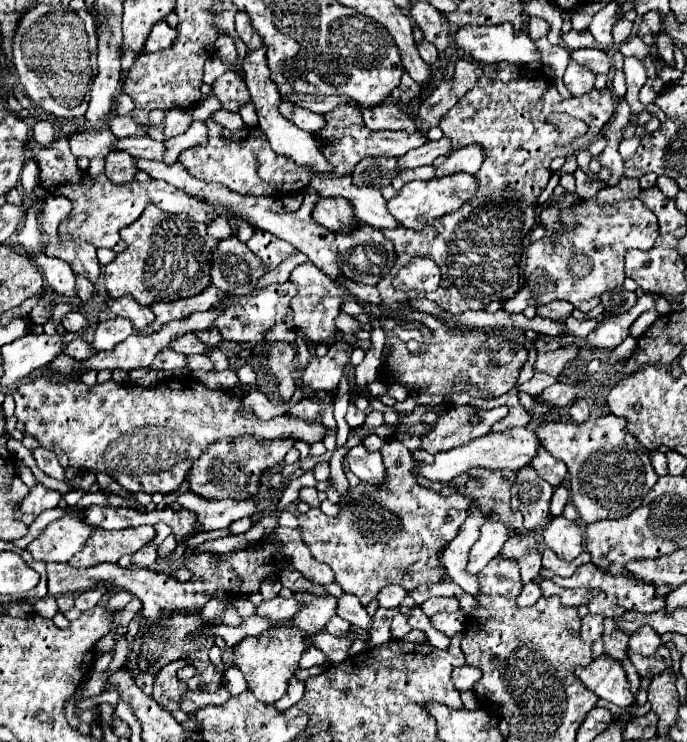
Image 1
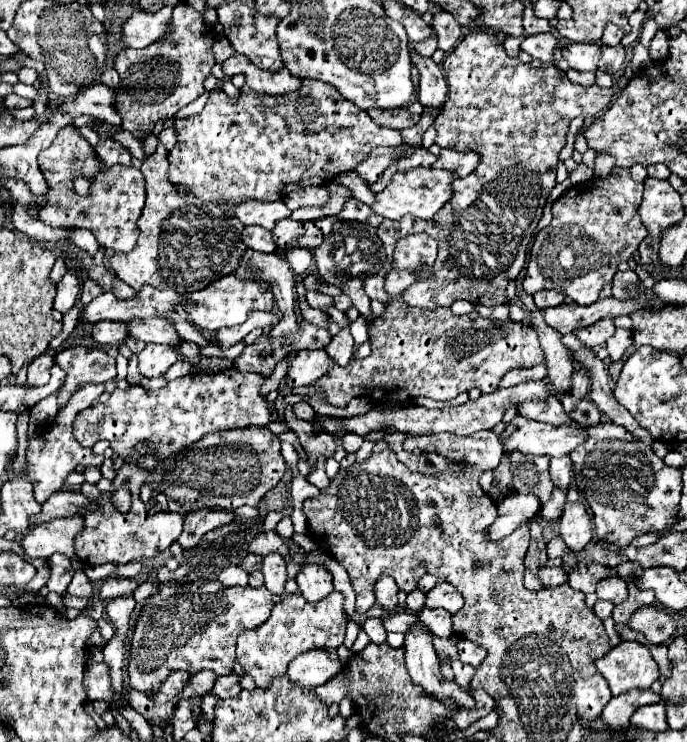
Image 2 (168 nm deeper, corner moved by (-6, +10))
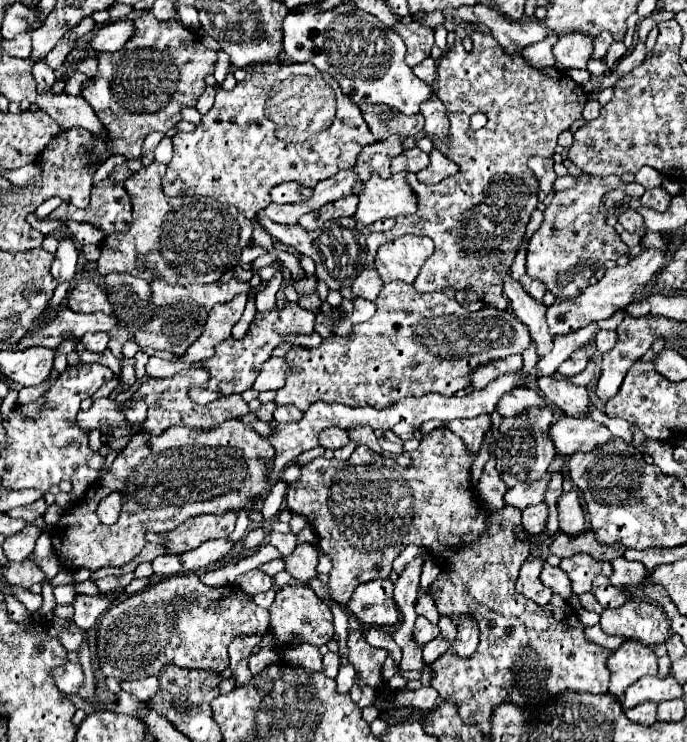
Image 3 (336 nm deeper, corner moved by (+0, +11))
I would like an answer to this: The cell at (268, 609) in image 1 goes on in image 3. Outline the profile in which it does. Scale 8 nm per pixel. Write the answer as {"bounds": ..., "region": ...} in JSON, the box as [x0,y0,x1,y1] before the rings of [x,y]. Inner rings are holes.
{"bounds":[97,574,269,680],"region":[[[177,574],[161,580],[139,594],[113,604],[101,618],[97,628],[97,658],[103,676],[117,680],[139,680],[145,676],[155,676],[163,664],[177,664],[181,668],[201,668],[223,672],[229,666],[227,646],[235,636],[241,634],[265,634],[269,628],[269,612],[259,608],[251,596],[235,586],[209,588],[199,582],[195,574]]]}

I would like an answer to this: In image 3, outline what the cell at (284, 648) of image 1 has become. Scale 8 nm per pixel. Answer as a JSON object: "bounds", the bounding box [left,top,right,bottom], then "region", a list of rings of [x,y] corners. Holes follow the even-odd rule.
{"bounds":[271,584,335,646],"region":[[[287,584],[277,590],[277,598],[271,604],[271,634],[279,644],[307,642],[313,646],[323,646],[335,634],[331,608],[325,600],[315,596],[315,592],[307,584]]]}

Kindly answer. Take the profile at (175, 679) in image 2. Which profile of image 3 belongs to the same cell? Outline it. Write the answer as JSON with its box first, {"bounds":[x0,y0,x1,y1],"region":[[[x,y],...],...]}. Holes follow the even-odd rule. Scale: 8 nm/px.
{"bounds":[121,676,157,702],"region":[[[149,676],[149,678],[133,680],[133,682],[121,682],[121,690],[129,692],[137,700],[145,702],[145,700],[149,700],[157,692],[157,678],[155,676]]]}

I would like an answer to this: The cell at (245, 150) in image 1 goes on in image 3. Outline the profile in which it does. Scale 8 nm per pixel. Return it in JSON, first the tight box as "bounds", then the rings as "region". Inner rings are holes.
{"bounds":[163,62,373,220],"region":[[[267,62],[247,68],[243,82],[233,90],[217,88],[213,108],[201,118],[195,132],[173,136],[173,160],[163,176],[163,192],[167,196],[211,196],[241,208],[243,216],[253,220],[259,210],[271,204],[269,190],[283,182],[299,182],[315,188],[319,180],[335,176],[339,170],[353,168],[359,152],[373,144],[361,110],[341,91],[338,82],[313,64]]]}

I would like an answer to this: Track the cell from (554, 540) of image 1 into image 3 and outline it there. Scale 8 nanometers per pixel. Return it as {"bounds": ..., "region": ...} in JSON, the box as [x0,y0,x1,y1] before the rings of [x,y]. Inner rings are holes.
{"bounds":[559,490,585,536],"region":[[[575,490],[563,492],[559,498],[559,528],[567,536],[577,536],[585,530],[585,514]]]}

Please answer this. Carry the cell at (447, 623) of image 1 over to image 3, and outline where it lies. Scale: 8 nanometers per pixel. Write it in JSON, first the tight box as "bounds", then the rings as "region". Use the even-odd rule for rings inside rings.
{"bounds":[413,616,439,646],"region":[[[417,616],[415,620],[415,630],[413,630],[413,640],[417,642],[417,646],[425,646],[427,642],[431,642],[433,638],[439,636],[439,626],[429,624],[429,620],[425,620],[423,616]]]}

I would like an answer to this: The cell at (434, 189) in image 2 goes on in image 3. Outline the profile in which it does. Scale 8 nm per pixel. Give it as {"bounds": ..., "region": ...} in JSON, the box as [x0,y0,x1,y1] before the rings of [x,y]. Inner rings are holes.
{"bounds":[355,172,417,226],"region":[[[399,172],[383,180],[377,174],[373,174],[359,192],[355,220],[369,226],[381,218],[413,214],[417,206],[417,196],[413,196],[413,190],[405,182],[405,176],[407,172]]]}

